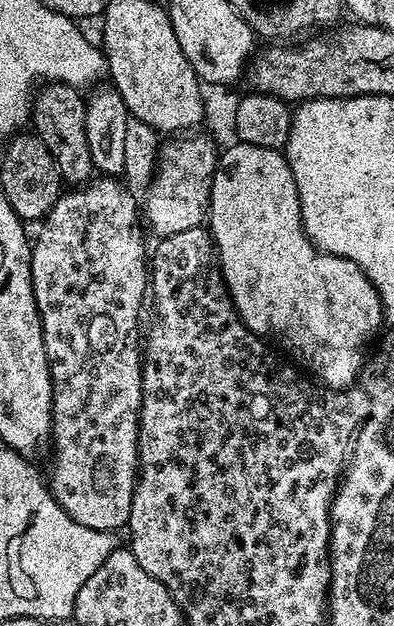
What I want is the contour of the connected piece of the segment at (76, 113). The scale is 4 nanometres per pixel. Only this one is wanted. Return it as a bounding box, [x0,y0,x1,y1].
[30,82,95,186]

